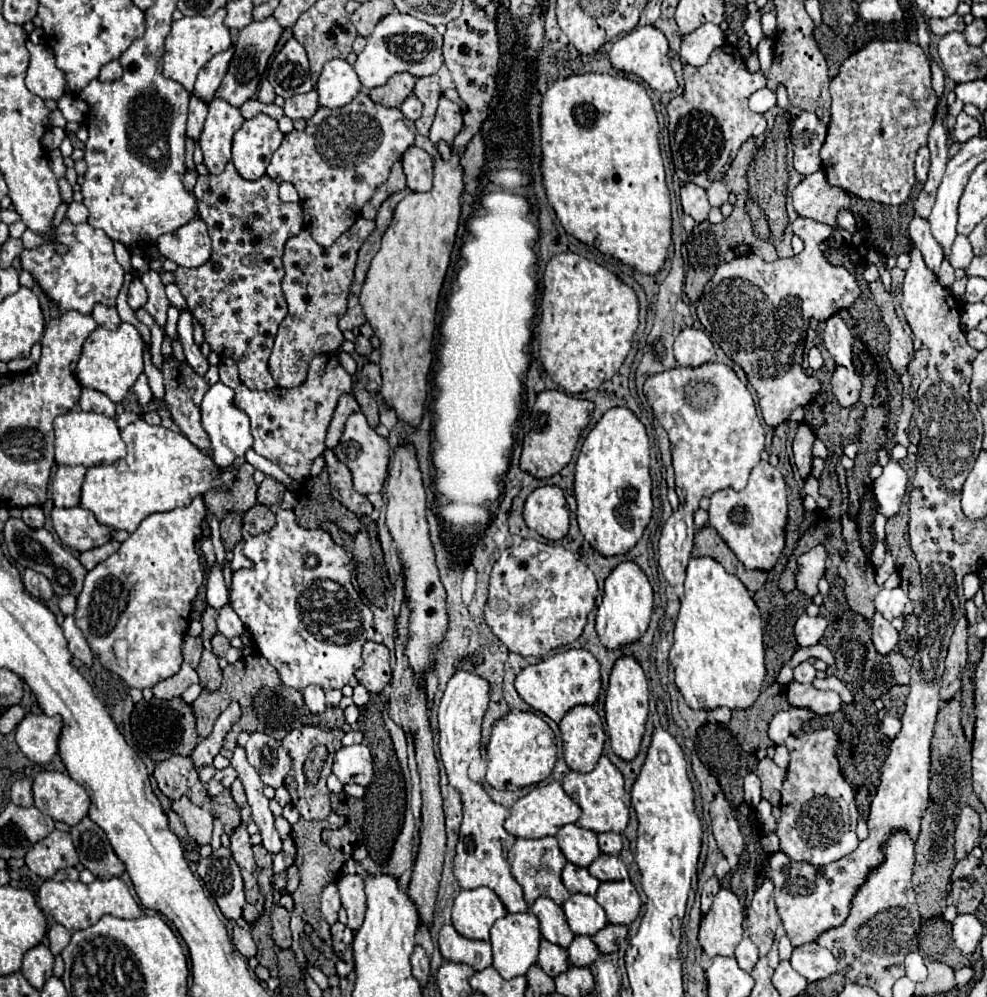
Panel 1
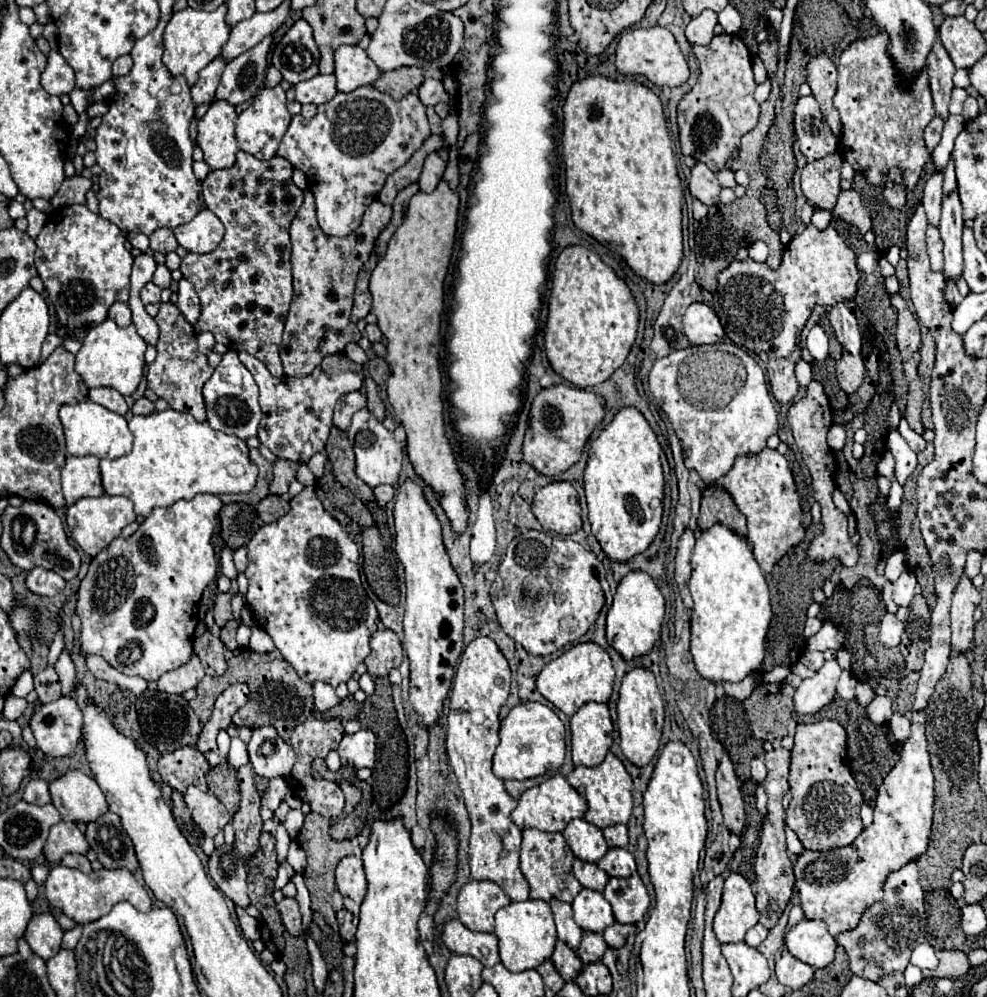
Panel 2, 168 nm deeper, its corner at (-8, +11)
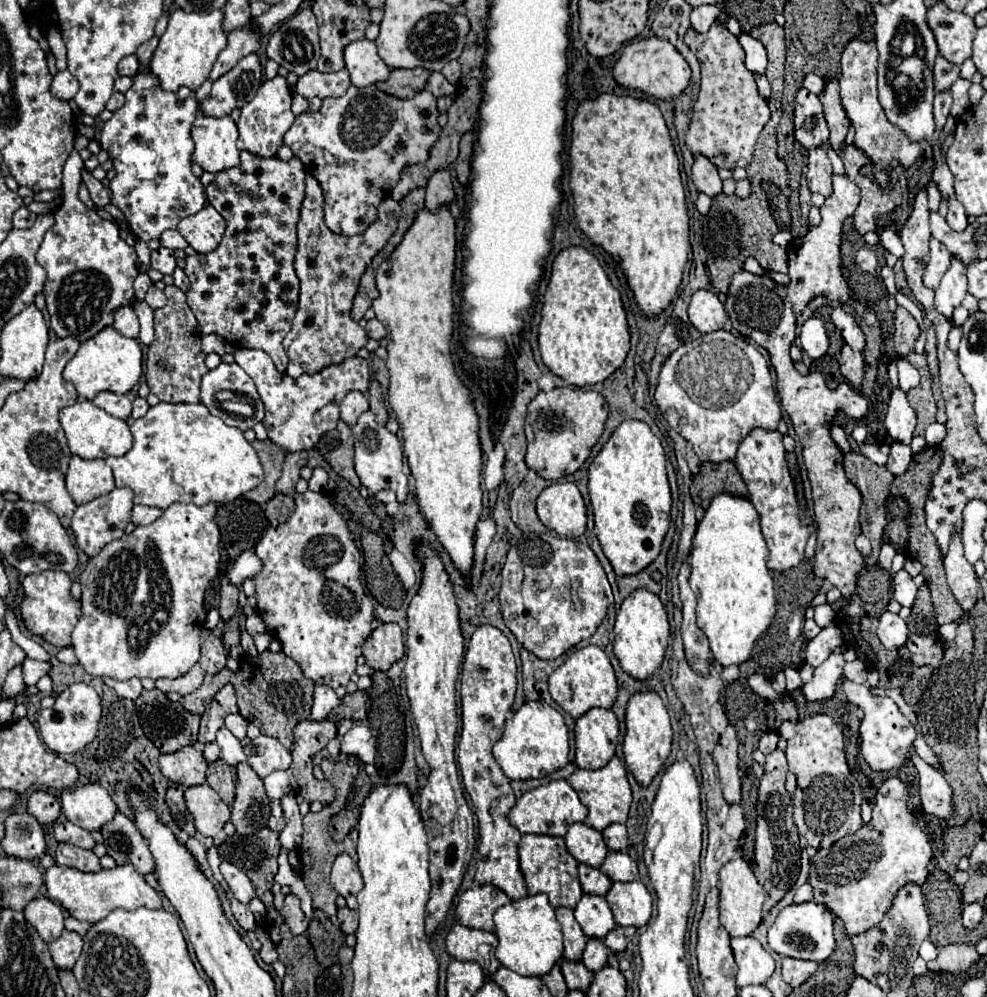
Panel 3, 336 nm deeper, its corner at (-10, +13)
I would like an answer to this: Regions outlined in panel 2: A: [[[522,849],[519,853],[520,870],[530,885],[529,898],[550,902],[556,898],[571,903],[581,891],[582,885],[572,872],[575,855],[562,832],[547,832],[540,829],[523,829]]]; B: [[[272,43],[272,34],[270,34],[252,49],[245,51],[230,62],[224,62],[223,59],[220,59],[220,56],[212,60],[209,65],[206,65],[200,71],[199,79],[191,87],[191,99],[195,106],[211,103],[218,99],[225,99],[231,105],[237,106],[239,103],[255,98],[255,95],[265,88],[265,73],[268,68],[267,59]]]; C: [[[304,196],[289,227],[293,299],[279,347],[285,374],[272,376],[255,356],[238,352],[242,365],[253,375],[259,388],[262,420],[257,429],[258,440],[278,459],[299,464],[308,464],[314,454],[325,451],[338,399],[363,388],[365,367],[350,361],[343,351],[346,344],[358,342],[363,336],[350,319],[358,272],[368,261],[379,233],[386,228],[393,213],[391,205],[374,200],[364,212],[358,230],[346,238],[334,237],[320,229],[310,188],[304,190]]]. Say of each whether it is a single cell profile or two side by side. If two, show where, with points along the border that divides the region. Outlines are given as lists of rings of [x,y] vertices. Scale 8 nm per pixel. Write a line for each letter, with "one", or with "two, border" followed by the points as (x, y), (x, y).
A: one
B: two, border (227, 62), (215, 88), (215, 99)
C: two, border (342, 352), (326, 354), (303, 377), (284, 374)

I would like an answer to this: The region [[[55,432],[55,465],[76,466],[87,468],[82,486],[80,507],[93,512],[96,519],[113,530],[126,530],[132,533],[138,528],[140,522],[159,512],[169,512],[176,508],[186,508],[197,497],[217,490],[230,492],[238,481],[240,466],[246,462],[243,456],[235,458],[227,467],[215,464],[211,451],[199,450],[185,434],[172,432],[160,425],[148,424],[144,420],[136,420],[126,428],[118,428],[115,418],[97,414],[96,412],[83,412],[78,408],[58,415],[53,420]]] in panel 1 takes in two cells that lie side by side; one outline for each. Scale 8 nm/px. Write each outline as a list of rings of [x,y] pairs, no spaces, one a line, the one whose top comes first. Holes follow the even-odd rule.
[[[78,408],[58,415],[53,420],[55,432],[55,465],[76,466],[86,468],[98,465],[113,465],[116,461],[124,459],[127,453],[125,441],[121,437],[121,429],[115,418],[97,414],[96,412],[83,412]]]
[[[141,419],[121,429],[121,437],[127,447],[124,459],[113,465],[87,468],[79,504],[114,531],[132,533],[150,514],[186,508],[194,498],[204,497],[212,490],[230,492],[238,481],[240,466],[246,462],[241,456],[227,467],[220,467],[215,464],[211,451],[199,450],[185,434]]]

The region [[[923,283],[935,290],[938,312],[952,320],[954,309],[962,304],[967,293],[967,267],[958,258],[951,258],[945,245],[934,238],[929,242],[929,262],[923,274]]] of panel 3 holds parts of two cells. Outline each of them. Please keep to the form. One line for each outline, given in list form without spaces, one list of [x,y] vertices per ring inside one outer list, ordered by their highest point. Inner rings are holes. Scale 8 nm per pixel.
[[[931,238],[929,242],[929,262],[923,274],[924,286],[936,290],[940,286],[942,276],[949,269],[951,254],[945,245],[937,239]]]
[[[951,258],[950,267],[935,290],[936,309],[943,317],[952,320],[954,309],[962,304],[966,293],[967,267],[958,258]]]

